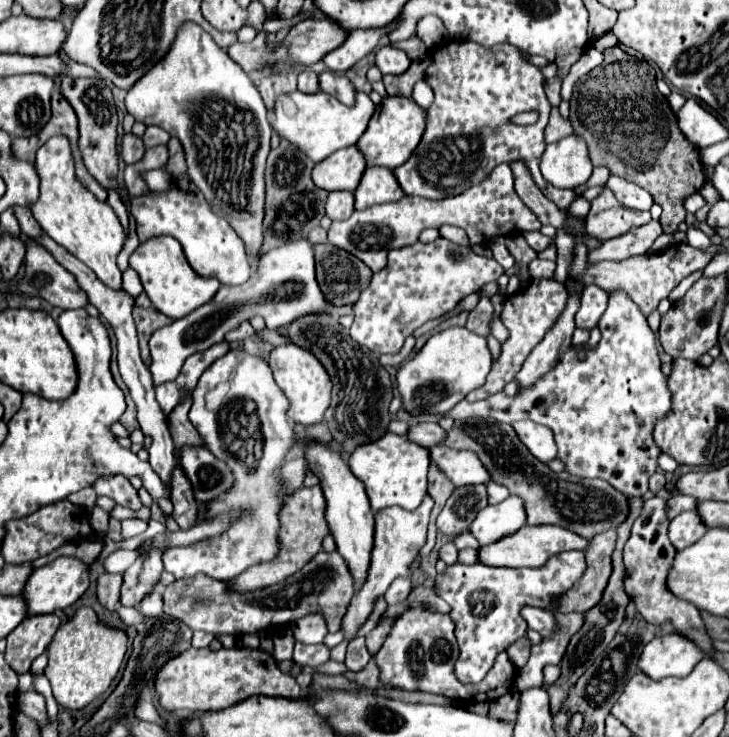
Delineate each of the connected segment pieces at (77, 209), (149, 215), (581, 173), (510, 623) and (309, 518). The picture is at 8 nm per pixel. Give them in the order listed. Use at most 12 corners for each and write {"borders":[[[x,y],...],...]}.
{"borders":[[[67,137],[37,151],[43,231],[111,289],[125,231],[75,177]],[[187,173],[131,197],[139,241],[171,235],[201,277],[241,285],[249,257]],[[577,133],[545,147],[541,175],[559,189],[593,171]],[[583,551],[535,569],[449,565],[437,577],[477,683],[585,573]],[[321,485],[281,509],[281,553],[231,579],[235,591],[301,571],[331,533]]]}

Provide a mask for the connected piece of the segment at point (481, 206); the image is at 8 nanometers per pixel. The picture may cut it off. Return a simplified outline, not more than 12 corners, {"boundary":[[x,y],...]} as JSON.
{"boundary":[[509,165],[445,201],[405,195],[333,221],[329,243],[371,271],[427,227],[471,245],[539,231]]}

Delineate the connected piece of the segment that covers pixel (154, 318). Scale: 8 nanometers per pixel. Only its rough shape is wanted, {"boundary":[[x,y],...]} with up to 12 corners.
{"boundary":[[135,307],[141,357],[147,365],[149,337],[161,327],[161,317],[155,307]]}

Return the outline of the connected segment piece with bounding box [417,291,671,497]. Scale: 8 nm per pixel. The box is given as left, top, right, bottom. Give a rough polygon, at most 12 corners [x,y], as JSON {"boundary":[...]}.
{"boundary":[[617,291],[597,349],[515,397],[417,419],[553,429],[569,473],[643,497],[671,409],[655,335]]}

